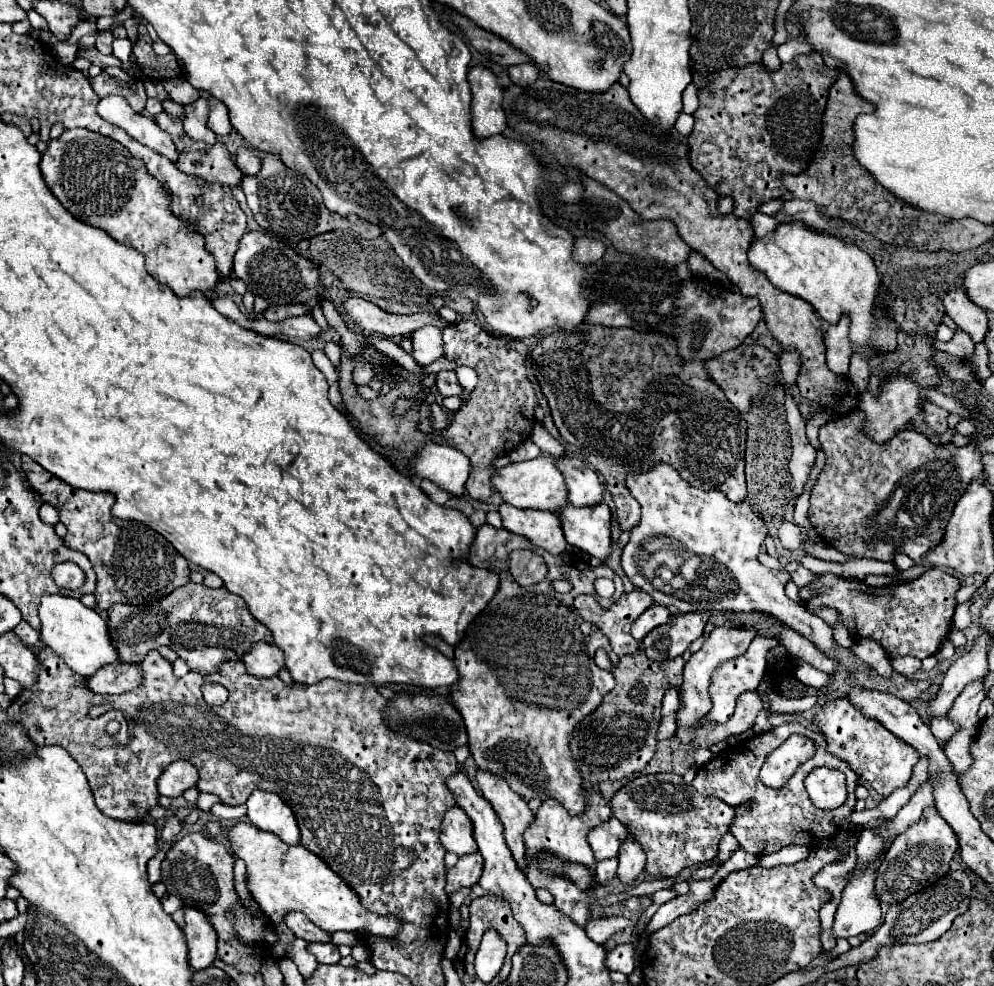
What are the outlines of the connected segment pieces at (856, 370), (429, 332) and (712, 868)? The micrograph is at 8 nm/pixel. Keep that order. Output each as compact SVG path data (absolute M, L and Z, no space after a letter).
M853 351L853 357L851 357L851 367L849 367L849 379L855 383L855 387L859 389L859 393L863 393L867 389L867 383L869 383L869 363L867 359Z
M427 325L423 329L417 329L411 335L413 341L413 359L419 365L431 365L439 357L443 357L443 339L441 339L441 329Z
M717 863L703 865L703 867L699 867L697 871L693 871L693 875L691 875L691 881L697 881L697 879L709 879L713 873L717 873L717 869L719 869L719 865L717 865Z

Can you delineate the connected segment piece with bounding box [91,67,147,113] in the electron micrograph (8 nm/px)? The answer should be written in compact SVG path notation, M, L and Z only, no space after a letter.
M107 67L97 77L91 79L91 87L97 97L105 95L121 95L131 105L133 111L141 113L145 109L145 89L143 81L137 77L129 77L121 67Z

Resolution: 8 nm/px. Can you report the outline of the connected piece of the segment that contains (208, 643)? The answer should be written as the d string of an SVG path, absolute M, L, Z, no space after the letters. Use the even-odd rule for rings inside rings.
M189 581L153 605L135 607L117 603L107 613L109 631L125 663L141 663L151 649L167 645L187 661L191 671L207 675L217 673L219 665L225 661L241 659L253 643L273 643L273 633L251 617L249 607L241 597L229 593L225 587L211 589Z

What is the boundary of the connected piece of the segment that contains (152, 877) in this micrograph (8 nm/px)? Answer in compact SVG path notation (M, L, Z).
M157 855L147 865L147 873L149 873L149 881L151 883L159 883L161 881L161 859L163 859L163 855Z

